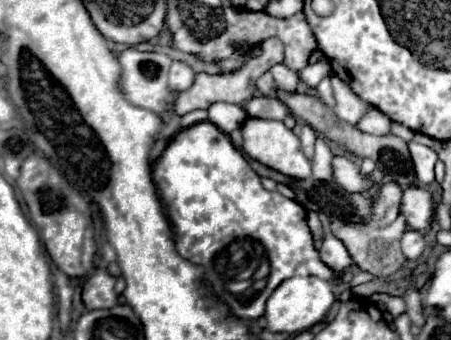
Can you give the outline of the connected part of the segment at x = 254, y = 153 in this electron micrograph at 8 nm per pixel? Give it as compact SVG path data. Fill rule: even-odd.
M248 119L242 125L244 145L242 151L250 157L260 161L262 165L280 171L282 175L288 175L292 179L308 179L310 177L310 161L302 153L300 139L282 123L282 121L262 121L262 119Z

